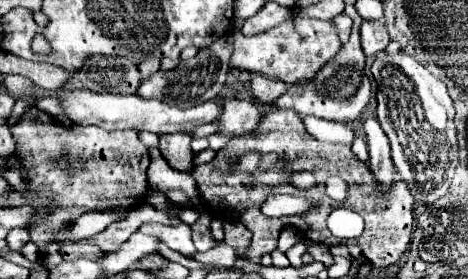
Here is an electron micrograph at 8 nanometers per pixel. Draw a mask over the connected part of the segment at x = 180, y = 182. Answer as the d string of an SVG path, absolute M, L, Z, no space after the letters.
M157 149L151 151L151 165L147 171L147 179L151 189L155 191L169 191L169 189L183 189L187 193L187 197L195 197L197 191L197 183L193 179L191 173L175 173L175 169L171 169L161 153Z

